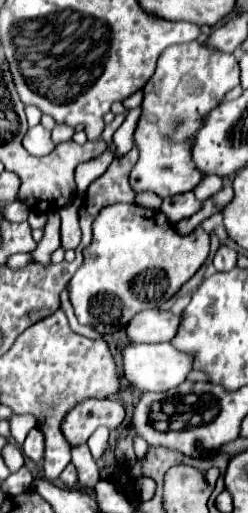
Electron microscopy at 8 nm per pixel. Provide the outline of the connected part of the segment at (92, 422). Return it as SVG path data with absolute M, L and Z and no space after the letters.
M86 399L78 403L64 419L62 419L62 433L72 447L86 443L88 437L100 427L106 425L114 429L124 419L124 407L112 399Z

